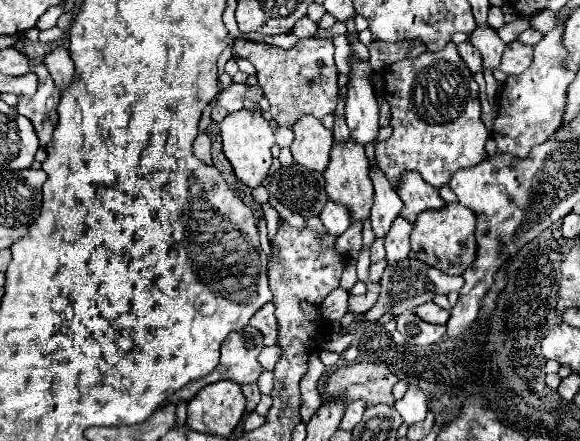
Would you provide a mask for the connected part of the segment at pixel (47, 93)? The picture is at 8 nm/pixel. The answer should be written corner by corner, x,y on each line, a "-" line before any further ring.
38,62
34,66
34,74
38,76
38,90
34,96
18,98
16,110
32,122
32,126
36,128
36,134
40,138
40,144
46,146
50,142
54,126
58,122
56,106
60,100
60,90
54,86
52,76
48,74
48,70
42,62

